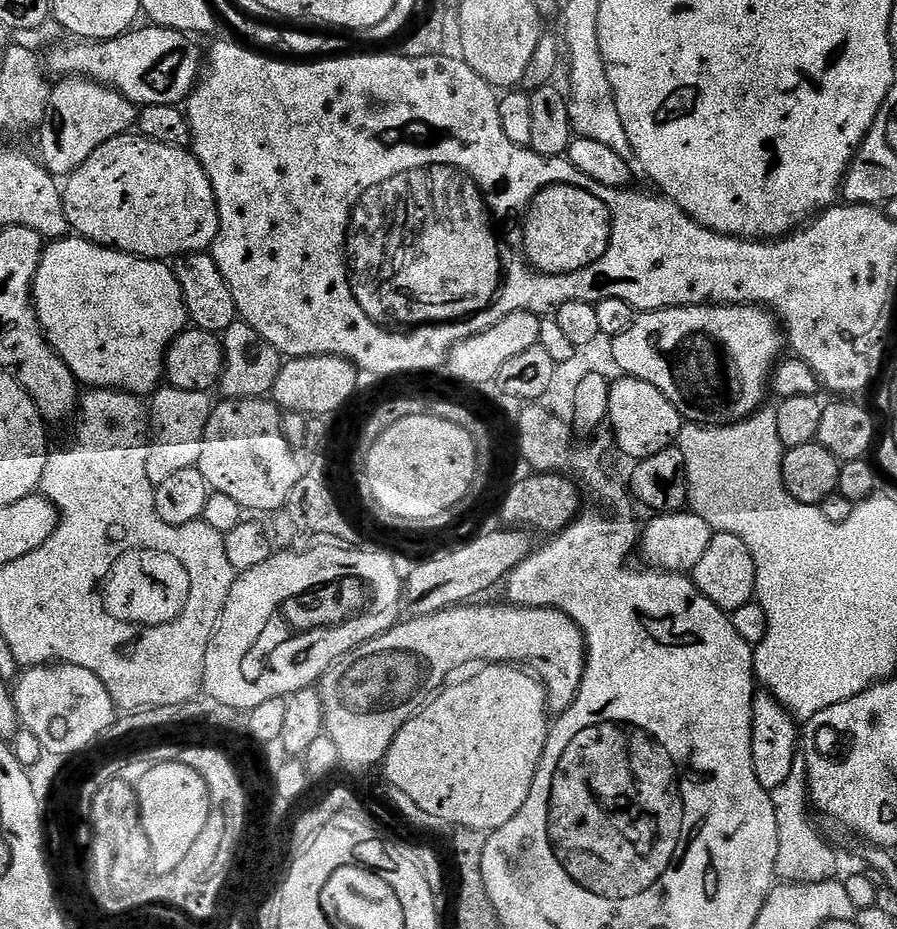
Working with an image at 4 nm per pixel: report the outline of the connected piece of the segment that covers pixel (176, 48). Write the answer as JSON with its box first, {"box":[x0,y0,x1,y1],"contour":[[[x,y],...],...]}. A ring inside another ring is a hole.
{"box":[46,27,202,106],"contour":[[[133,27],[123,32],[113,40],[99,42],[68,42],[63,46],[56,46],[47,53],[46,68],[49,73],[57,72],[60,78],[83,78],[92,80],[95,84],[104,84],[115,92],[120,92],[131,104],[143,106],[146,104],[174,104],[183,105],[191,96],[202,75],[202,52],[195,44],[191,35],[179,32],[173,28]]]}

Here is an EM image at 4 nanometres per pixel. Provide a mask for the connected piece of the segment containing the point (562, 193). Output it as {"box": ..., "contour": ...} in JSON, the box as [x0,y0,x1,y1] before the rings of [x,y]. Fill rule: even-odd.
{"box":[522,184,612,276],"contour":[[[555,184],[530,202],[522,231],[529,265],[547,276],[564,276],[602,258],[612,237],[612,219],[606,204],[596,195],[569,184]]]}

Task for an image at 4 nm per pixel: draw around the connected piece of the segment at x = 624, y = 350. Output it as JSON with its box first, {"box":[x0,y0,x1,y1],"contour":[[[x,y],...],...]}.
{"box":[610,304,782,426],"contour":[[[702,304],[695,308],[663,308],[653,312],[641,312],[632,321],[630,327],[622,330],[622,334],[611,337],[610,344],[612,344],[612,360],[621,368],[621,373],[624,376],[633,376],[635,380],[645,380],[650,382],[650,386],[662,390],[662,394],[666,394],[666,398],[670,398],[674,410],[678,410],[678,414],[683,416],[687,423],[719,426],[722,424],[737,424],[740,420],[746,420],[765,403],[764,392],[766,396],[770,388],[772,370],[782,356],[782,353],[780,353],[782,328],[775,315],[763,306],[754,304],[722,304],[719,306]]]}

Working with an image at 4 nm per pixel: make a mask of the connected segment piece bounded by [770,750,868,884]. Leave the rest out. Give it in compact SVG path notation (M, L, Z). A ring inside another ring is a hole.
M802 750L795 754L790 775L782 785L770 792L777 817L778 853L775 862L776 877L783 883L804 884L824 881L845 882L849 878L864 876L868 863L861 853L834 850L824 842L812 826L806 808L810 806L808 790L808 767Z

